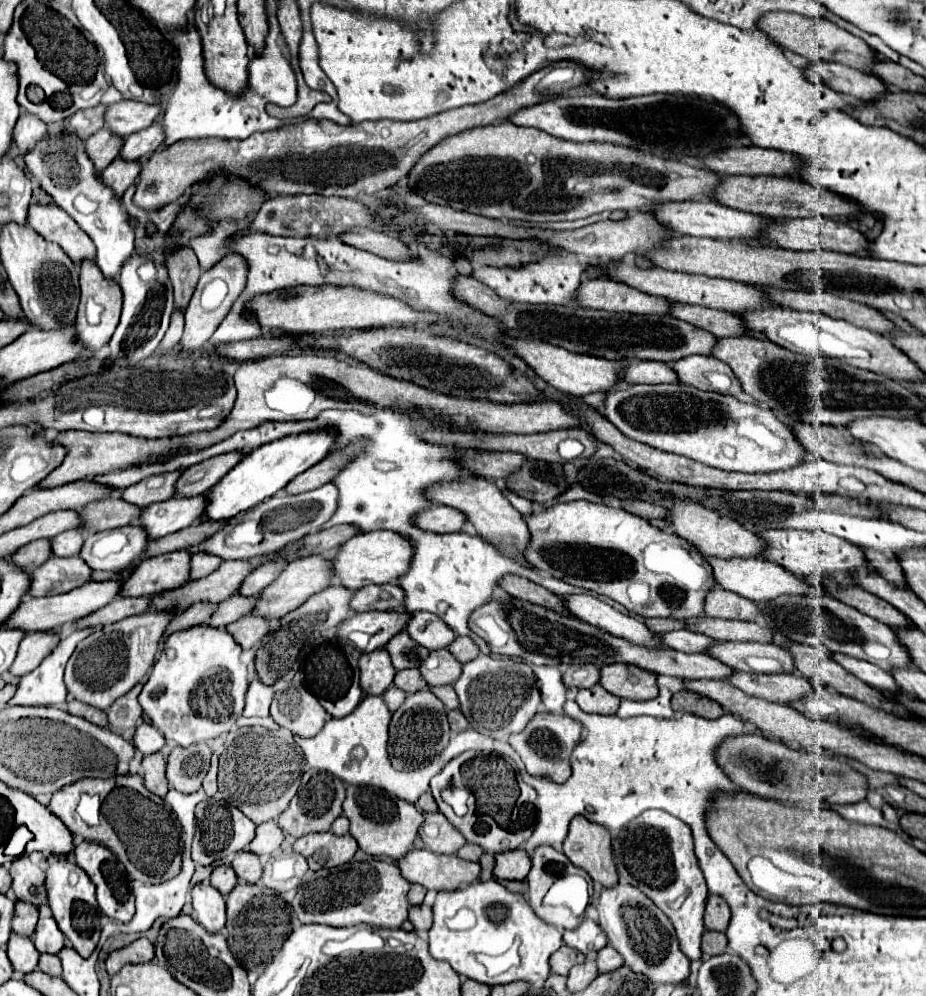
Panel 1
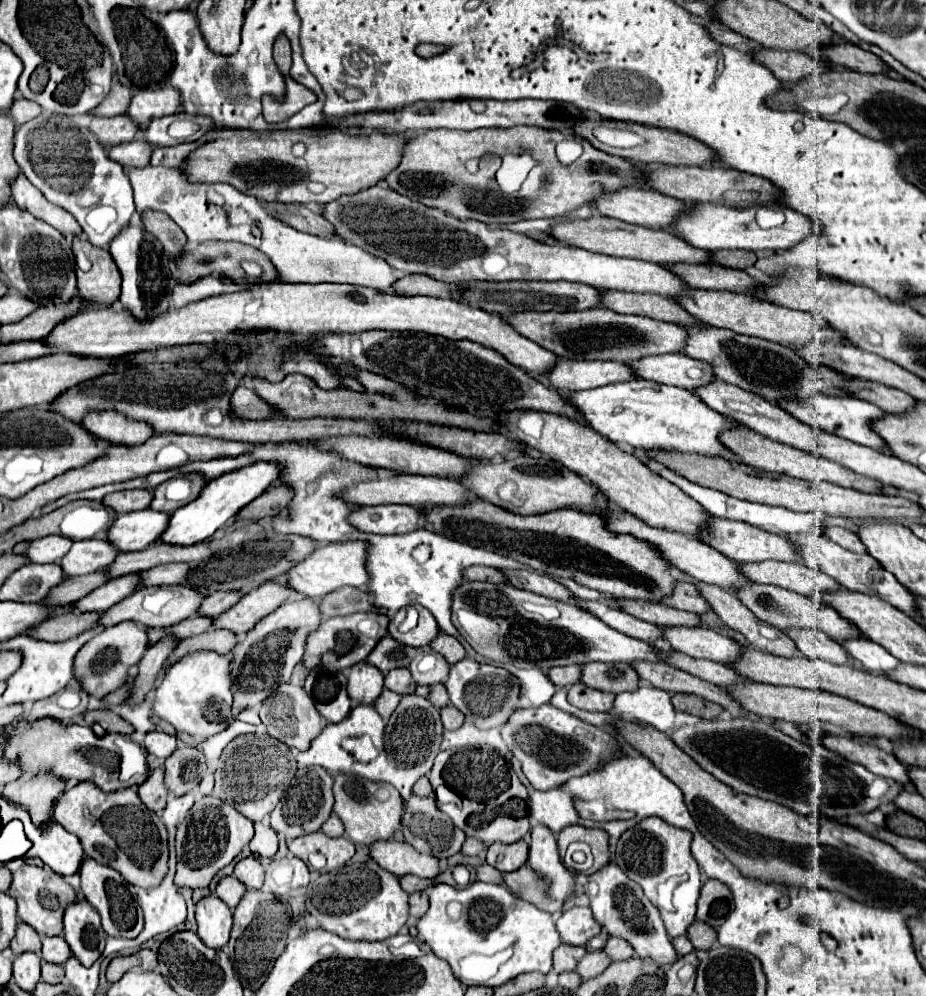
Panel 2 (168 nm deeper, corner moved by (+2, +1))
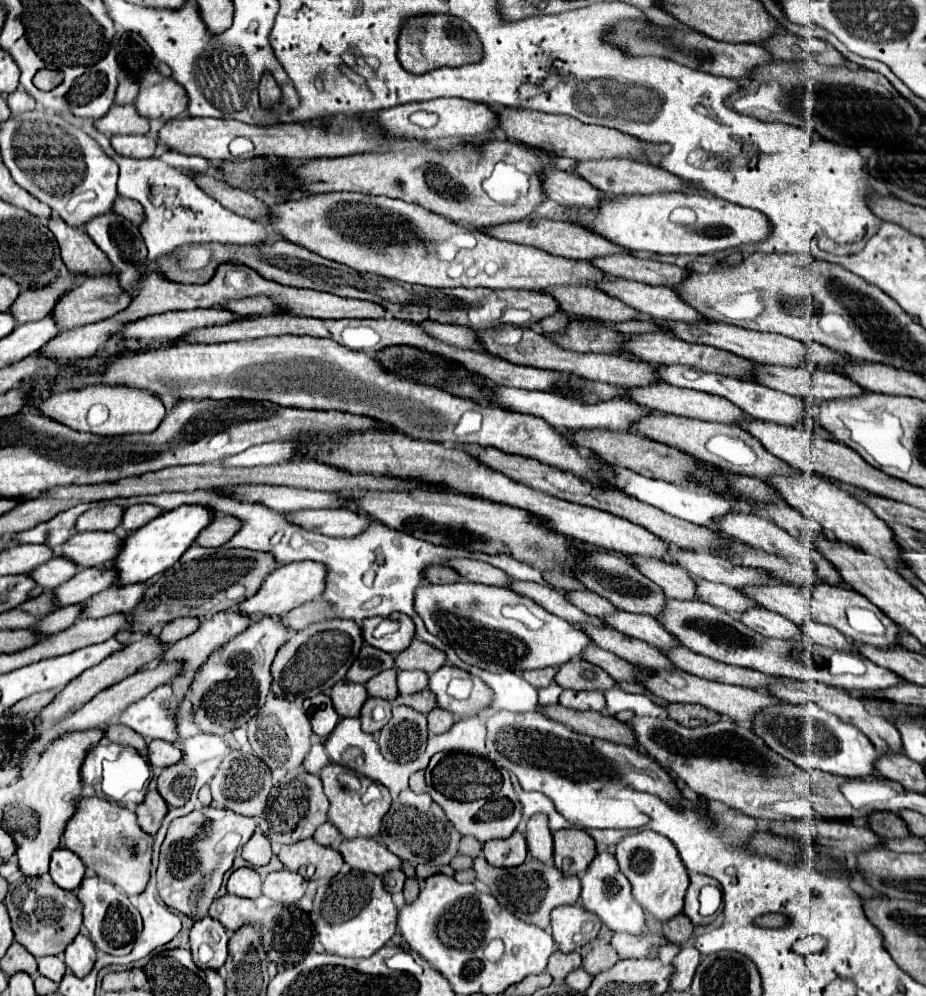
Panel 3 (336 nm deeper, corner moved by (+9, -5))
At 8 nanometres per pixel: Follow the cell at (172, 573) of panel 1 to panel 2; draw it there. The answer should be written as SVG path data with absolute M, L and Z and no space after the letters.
M140 572L108 580L104 586L100 586L94 592L90 592L88 596L80 598L74 604L74 608L80 612L94 612L94 610L104 612L104 610L112 608L114 604L122 602L124 598L128 598L130 594L134 594L140 588L140 584L142 584Z

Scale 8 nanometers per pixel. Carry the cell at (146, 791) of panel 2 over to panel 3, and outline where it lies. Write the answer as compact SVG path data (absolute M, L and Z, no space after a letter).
M149 790L147 796L145 796L145 802L135 808L135 814L137 814L139 826L143 828L143 832L153 836L153 834L157 834L157 830L161 826L161 820L167 814L165 800L157 794L157 790Z

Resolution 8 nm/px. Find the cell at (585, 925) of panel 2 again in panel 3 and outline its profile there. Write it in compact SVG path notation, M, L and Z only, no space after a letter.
M581 904L571 906L559 906L551 912L551 932L553 940L557 942L559 950L567 948L563 952L571 952L579 946L585 946L591 942L601 928L601 920L587 912Z

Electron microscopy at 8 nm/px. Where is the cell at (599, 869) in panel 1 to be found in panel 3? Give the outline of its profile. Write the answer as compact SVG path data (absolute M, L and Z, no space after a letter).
M557 830L553 834L553 858L557 868L561 868L565 858L569 858L573 864L571 874L583 874L595 854L595 842L583 830Z

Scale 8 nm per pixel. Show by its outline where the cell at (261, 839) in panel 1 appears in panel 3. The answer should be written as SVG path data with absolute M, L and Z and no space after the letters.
M255 830L255 834L249 838L249 842L241 848L241 858L245 858L253 866L267 866L271 856L273 856L271 842L259 830Z

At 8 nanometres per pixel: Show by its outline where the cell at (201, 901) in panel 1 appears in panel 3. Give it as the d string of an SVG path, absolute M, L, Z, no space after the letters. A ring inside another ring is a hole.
M209 916L195 922L195 926L191 930L191 952L193 952L193 960L195 960L197 968L201 968L201 970L209 970L209 968L219 970L227 960L227 940L229 940L229 936L227 936L227 930L221 926L221 922L217 922ZM201 944L209 944L215 952L213 960L207 962L207 964L199 962L197 950L199 950Z

